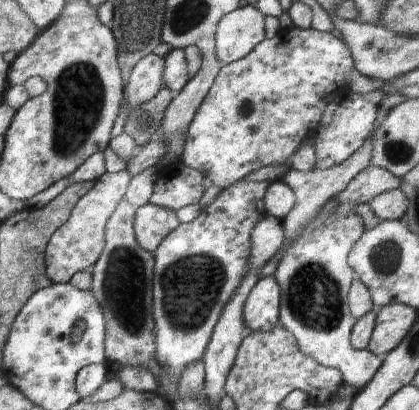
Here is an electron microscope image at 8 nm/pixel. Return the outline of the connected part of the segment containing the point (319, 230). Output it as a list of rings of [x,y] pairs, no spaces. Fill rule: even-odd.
[[[367,165],[363,171],[360,171],[350,182],[345,191],[329,199],[323,209],[313,217],[313,221],[301,231],[301,235],[285,247],[274,277],[282,288],[281,314],[279,315],[279,324],[294,335],[298,341],[299,348],[305,355],[311,356],[317,363],[325,367],[333,367],[335,370],[342,371],[343,379],[346,385],[353,389],[353,394],[363,390],[367,383],[374,379],[378,373],[379,367],[382,367],[385,356],[375,355],[366,349],[355,349],[351,347],[351,332],[356,325],[354,316],[349,309],[348,293],[351,283],[355,277],[354,268],[351,267],[349,255],[351,248],[366,233],[361,215],[356,212],[356,206],[361,203],[371,203],[377,195],[398,189],[402,183],[402,178],[393,175],[387,169],[381,169],[377,165]]]

